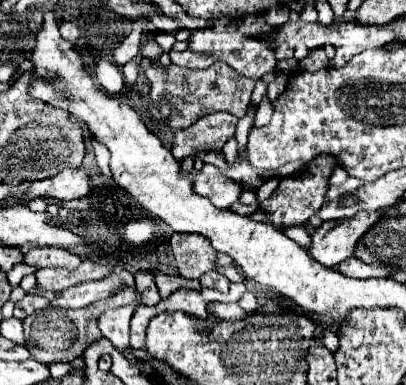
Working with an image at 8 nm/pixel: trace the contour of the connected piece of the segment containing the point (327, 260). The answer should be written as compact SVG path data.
M359 211L343 221L321 223L315 233L311 233L309 253L323 267L335 267L343 259L351 257L359 237L379 221L381 211Z

